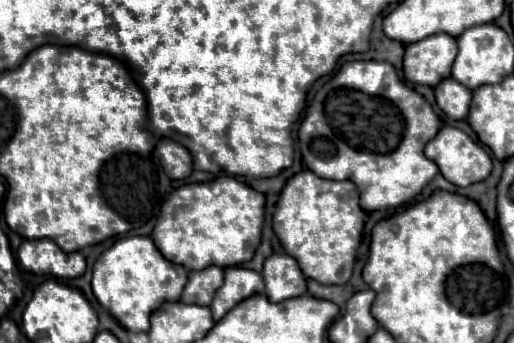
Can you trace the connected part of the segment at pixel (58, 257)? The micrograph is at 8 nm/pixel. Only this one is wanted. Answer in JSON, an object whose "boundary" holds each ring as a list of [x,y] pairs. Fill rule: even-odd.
{"boundary":[[[42,238],[42,240],[24,240],[20,250],[18,250],[18,260],[20,264],[34,274],[52,274],[58,278],[78,278],[84,274],[86,270],[86,260],[80,252],[62,252],[58,248],[58,244],[50,238]]]}

